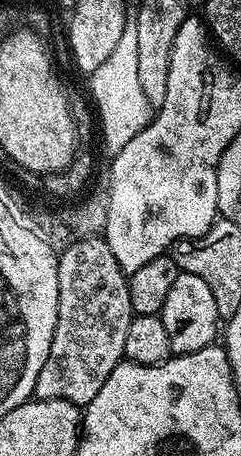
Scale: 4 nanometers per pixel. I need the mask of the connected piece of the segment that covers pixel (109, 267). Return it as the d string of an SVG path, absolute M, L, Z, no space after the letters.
M88 236L72 241L69 248L59 254L57 264L57 328L53 332L53 344L41 372L37 376L34 397L41 400L69 400L74 406L86 407L101 392L101 384L109 380L109 372L124 361L125 335L133 317L129 300L128 275L117 264L106 237Z

